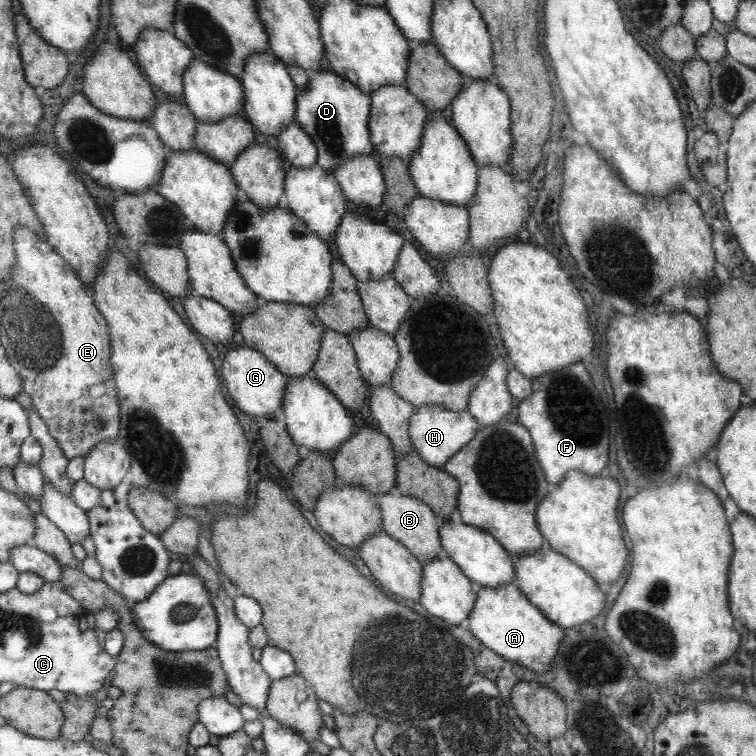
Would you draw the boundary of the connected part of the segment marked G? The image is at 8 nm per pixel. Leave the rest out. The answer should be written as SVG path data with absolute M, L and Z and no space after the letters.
M235 346L222 351L219 376L223 380L223 386L226 386L228 396L243 416L253 416L259 420L280 418L279 410L290 380L259 351L247 346Z

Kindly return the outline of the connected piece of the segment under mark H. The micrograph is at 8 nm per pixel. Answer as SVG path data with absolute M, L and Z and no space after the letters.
M421 405L414 409L414 416L410 418L410 442L423 462L431 467L442 469L455 453L474 440L479 427L474 415L466 410L455 412L439 405Z

